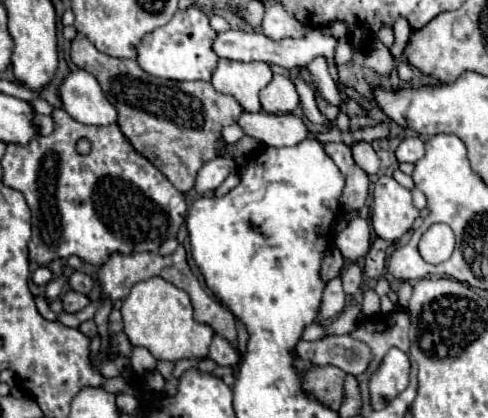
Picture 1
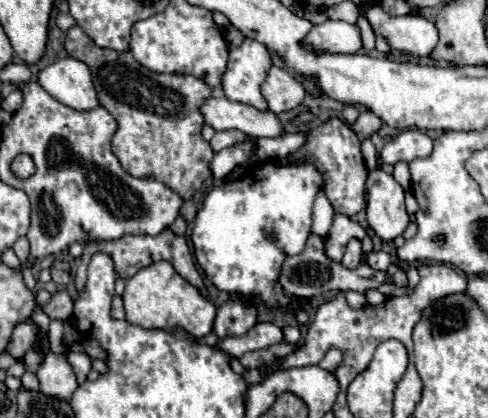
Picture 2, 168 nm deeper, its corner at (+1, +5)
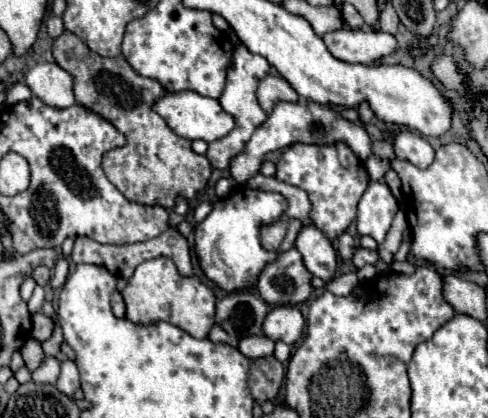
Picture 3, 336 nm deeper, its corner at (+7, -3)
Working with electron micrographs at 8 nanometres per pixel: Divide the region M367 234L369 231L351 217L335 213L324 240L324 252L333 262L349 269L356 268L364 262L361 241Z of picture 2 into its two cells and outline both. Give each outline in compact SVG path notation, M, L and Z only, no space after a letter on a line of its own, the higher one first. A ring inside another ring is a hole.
M335 213L330 231L324 240L324 252L333 262L341 263L348 241L352 238L362 241L367 234L369 231L351 217Z
M357 238L350 239L346 245L345 252L341 260L342 266L353 269L363 262L364 253L361 241L357 240Z

